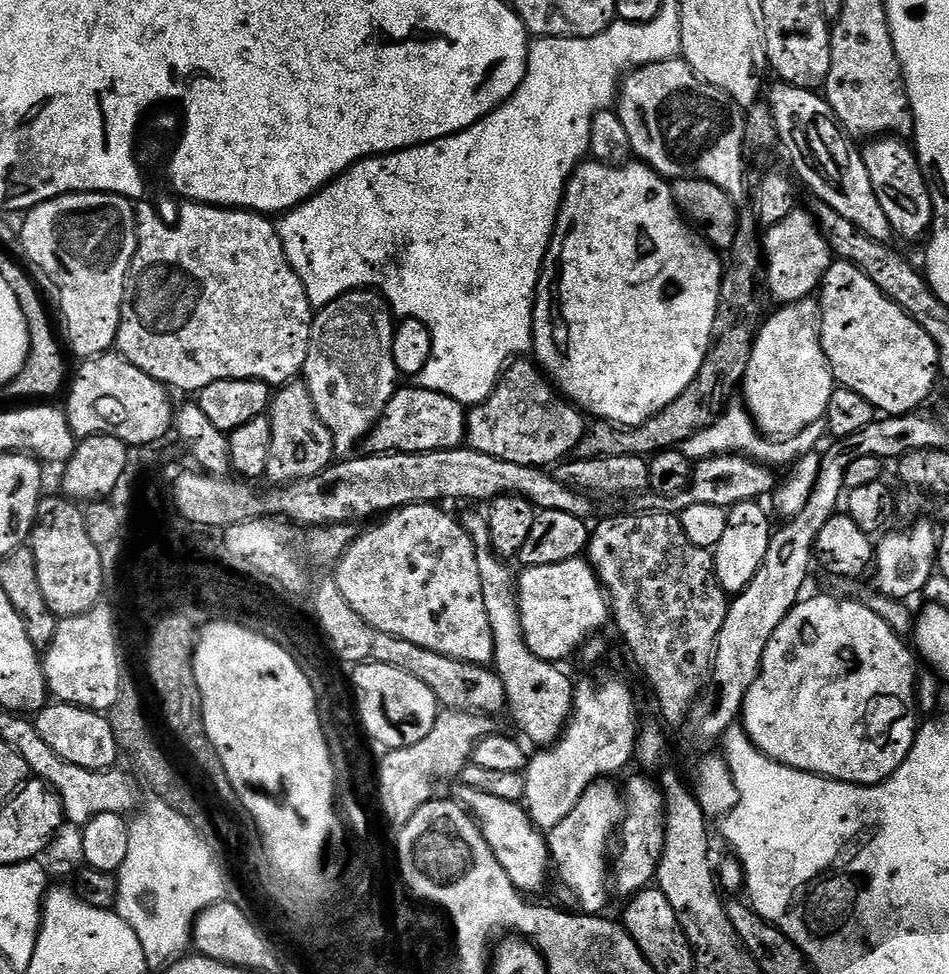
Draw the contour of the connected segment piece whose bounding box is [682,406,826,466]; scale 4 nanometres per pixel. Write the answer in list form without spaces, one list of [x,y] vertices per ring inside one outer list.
[[[725,407],[720,413],[719,418],[712,423],[709,428],[694,434],[682,446],[682,451],[688,456],[689,460],[699,462],[708,460],[711,456],[746,456],[749,460],[757,460],[760,464],[777,466],[776,464],[785,464],[791,466],[797,460],[801,460],[806,454],[817,451],[820,439],[825,439],[826,428],[823,423],[812,424],[806,430],[802,430],[797,436],[785,439],[781,442],[776,438],[765,438],[760,429],[752,420],[752,415],[748,412],[747,407],[740,408]]]

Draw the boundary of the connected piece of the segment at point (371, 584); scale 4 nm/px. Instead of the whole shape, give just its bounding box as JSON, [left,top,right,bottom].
[334,504,496,666]

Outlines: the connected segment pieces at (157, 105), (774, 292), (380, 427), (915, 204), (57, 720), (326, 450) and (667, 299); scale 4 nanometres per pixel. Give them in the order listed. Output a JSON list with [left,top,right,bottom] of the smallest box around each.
[[123,100,188,206],[762,210,834,306],[366,387,468,454],[862,138,932,240],[34,702,122,772],[266,382,336,486],[532,162,723,428]]

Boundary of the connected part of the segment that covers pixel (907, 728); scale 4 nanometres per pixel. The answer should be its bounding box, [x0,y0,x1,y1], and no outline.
[742,596,918,784]

